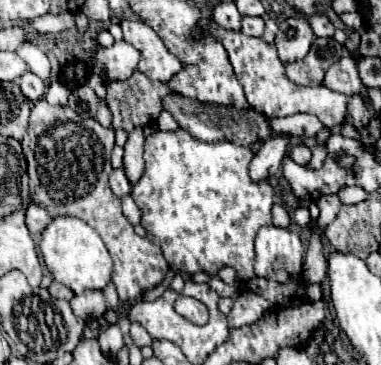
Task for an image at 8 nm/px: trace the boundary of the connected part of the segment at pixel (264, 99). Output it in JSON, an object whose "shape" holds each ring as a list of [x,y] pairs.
{"shape":[[[214,20],[200,28],[200,36],[212,36],[226,48],[230,64],[234,68],[234,74],[236,74],[238,82],[242,84],[250,106],[256,112],[260,112],[268,118],[292,116],[298,112],[306,112],[306,114],[314,114],[328,128],[342,124],[346,120],[350,96],[334,92],[326,86],[298,86],[298,84],[290,82],[284,72],[284,62],[278,58],[274,44],[268,44],[262,38],[246,36],[244,32],[226,30],[226,28],[218,26]]]}

